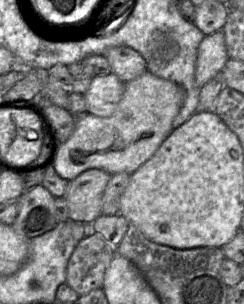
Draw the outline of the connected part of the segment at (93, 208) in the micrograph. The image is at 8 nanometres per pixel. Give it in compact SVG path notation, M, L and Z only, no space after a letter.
M88 169L68 183L64 194L71 220L92 224L102 214L102 196L110 174Z

